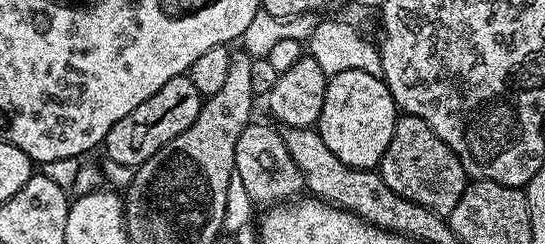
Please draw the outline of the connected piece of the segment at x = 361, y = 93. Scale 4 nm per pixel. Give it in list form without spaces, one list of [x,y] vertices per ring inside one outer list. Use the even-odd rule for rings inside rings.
[[[360,70],[342,71],[326,82],[324,107],[320,107],[320,119],[316,128],[320,139],[324,139],[324,144],[332,150],[336,159],[340,159],[340,163],[348,163],[348,167],[357,169],[377,170],[384,159],[384,151],[388,151],[388,143],[392,143],[392,131],[399,116],[400,110],[381,77]]]

